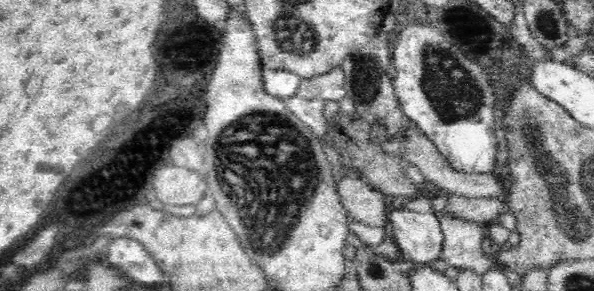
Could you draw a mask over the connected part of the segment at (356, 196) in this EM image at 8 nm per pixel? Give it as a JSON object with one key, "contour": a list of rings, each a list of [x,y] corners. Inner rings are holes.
{"contour":[[[343,175],[336,181],[336,190],[350,219],[371,227],[387,226],[387,198],[369,183]]]}

